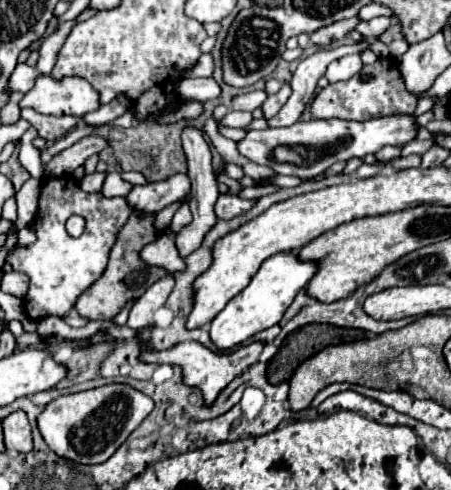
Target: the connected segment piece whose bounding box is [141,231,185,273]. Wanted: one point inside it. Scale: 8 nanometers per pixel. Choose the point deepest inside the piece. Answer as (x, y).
(163, 253)

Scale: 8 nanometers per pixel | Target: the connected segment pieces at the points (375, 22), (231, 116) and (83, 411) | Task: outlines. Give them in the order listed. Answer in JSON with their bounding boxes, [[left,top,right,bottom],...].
[[355,17,389,37],[223,111,253,129],[37,383,153,465]]

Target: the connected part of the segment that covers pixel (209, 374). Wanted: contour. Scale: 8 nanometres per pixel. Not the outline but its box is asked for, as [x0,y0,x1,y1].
[141,341,263,405]

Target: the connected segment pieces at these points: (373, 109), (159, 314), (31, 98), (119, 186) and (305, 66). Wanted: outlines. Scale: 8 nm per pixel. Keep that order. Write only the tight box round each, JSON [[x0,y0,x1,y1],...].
[[311,57,417,121],[154,307,174,328],[19,75,99,117],[101,173,133,197],[269,39,375,127]]

